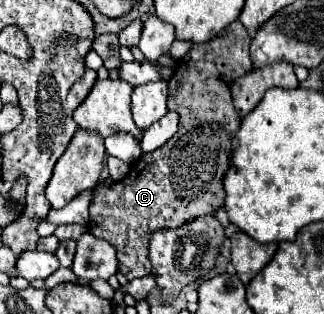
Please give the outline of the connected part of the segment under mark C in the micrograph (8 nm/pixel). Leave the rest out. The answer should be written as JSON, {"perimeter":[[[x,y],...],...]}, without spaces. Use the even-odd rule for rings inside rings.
{"perimeter":[[[234,21],[232,25],[228,25],[228,29],[224,29],[224,33],[218,33],[212,41],[208,41],[208,43],[204,43],[204,45],[192,45],[192,49],[188,51],[188,55],[178,61],[178,65],[176,65],[176,69],[174,69],[174,75],[172,75],[172,79],[168,81],[168,87],[170,87],[170,93],[168,93],[168,109],[174,109],[174,111],[180,115],[180,125],[178,125],[176,135],[174,135],[170,141],[166,141],[166,145],[162,145],[160,149],[154,149],[152,153],[144,153],[144,155],[130,167],[128,175],[126,175],[122,181],[114,181],[112,185],[106,185],[104,181],[100,181],[98,187],[94,189],[92,203],[90,203],[90,225],[88,225],[88,231],[90,231],[92,235],[96,235],[96,237],[102,237],[102,239],[110,241],[110,243],[116,247],[116,251],[118,251],[118,269],[120,269],[120,273],[124,273],[124,275],[128,277],[128,281],[132,281],[132,279],[136,279],[136,277],[146,277],[146,275],[150,275],[150,267],[152,267],[152,265],[148,265],[148,241],[152,239],[152,233],[154,233],[156,229],[178,229],[180,225],[184,225],[184,223],[188,223],[188,221],[192,221],[192,219],[196,219],[196,217],[216,213],[216,211],[224,205],[224,187],[222,187],[222,181],[224,181],[224,173],[226,173],[226,169],[228,169],[228,165],[230,165],[230,159],[232,159],[232,139],[234,139],[234,135],[236,135],[238,129],[240,129],[240,117],[238,117],[238,113],[236,113],[236,109],[234,109],[234,105],[232,105],[232,97],[230,97],[230,83],[232,83],[234,79],[238,79],[238,77],[242,77],[242,75],[246,75],[246,73],[252,71],[250,41],[252,41],[252,37],[250,37],[250,33],[244,29],[244,25],[242,25],[240,21]]]}

